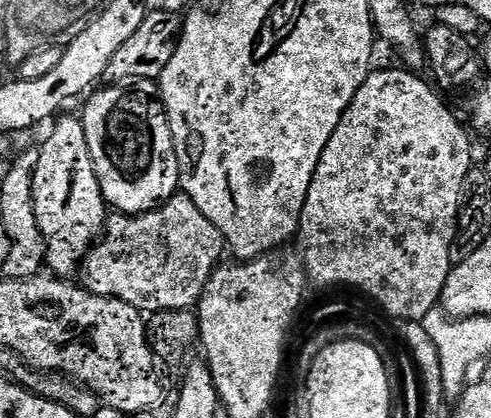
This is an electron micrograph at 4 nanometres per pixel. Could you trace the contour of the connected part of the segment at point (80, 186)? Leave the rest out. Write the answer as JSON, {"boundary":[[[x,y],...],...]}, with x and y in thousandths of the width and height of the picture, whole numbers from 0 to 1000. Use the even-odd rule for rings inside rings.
{"boundary":[[[128,278],[104,299],[106,318],[79,347],[77,407],[69,407],[69,512],[98,593],[96,639],[114,656],[138,656],[130,651],[155,639],[157,648],[173,629],[216,533],[212,467],[183,378],[183,349],[175,349],[169,285]]]}

